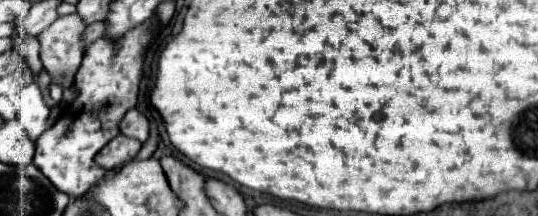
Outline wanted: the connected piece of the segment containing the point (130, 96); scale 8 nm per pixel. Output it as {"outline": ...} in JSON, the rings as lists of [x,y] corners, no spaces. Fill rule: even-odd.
{"outline":[[[150,21],[144,23],[144,27],[136,27],[130,31],[120,51],[114,51],[112,43],[108,39],[98,39],[88,47],[84,53],[84,61],[76,73],[76,89],[78,97],[68,109],[60,115],[56,125],[46,129],[36,139],[36,155],[34,165],[50,179],[58,191],[80,197],[86,193],[90,185],[94,185],[106,171],[94,163],[94,155],[110,141],[114,139],[118,131],[118,121],[122,115],[136,105],[138,85],[142,77],[142,51],[150,43]]]}

